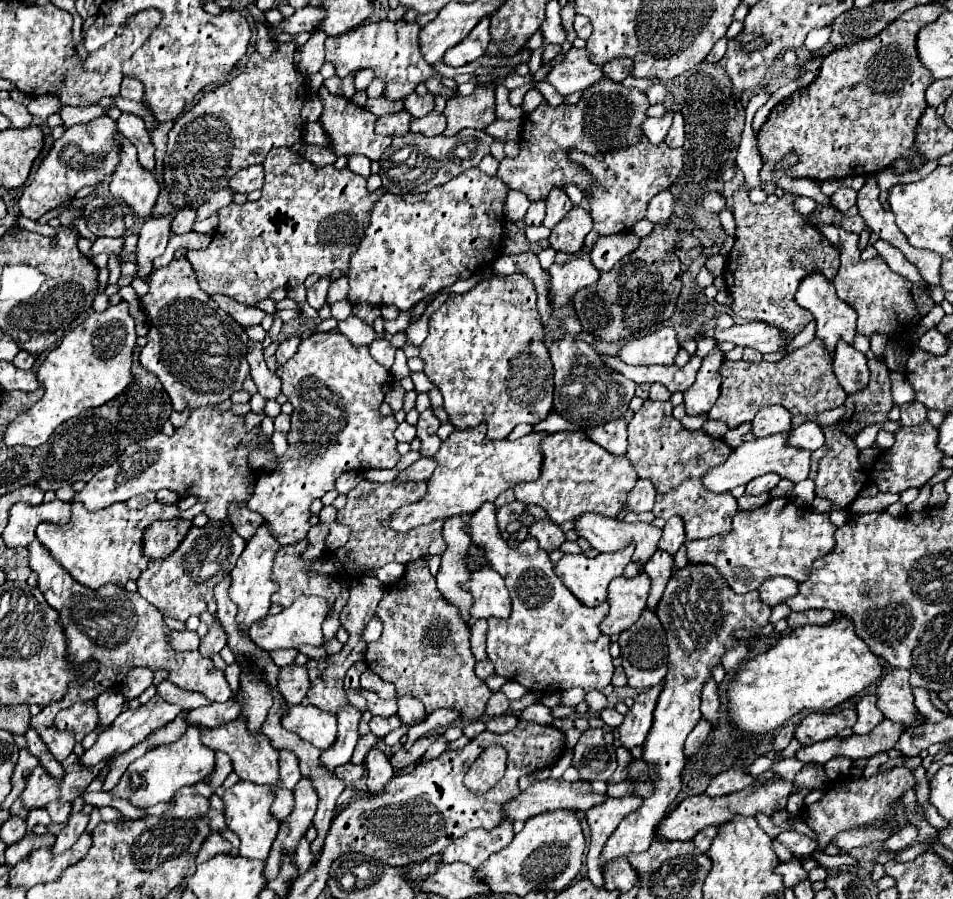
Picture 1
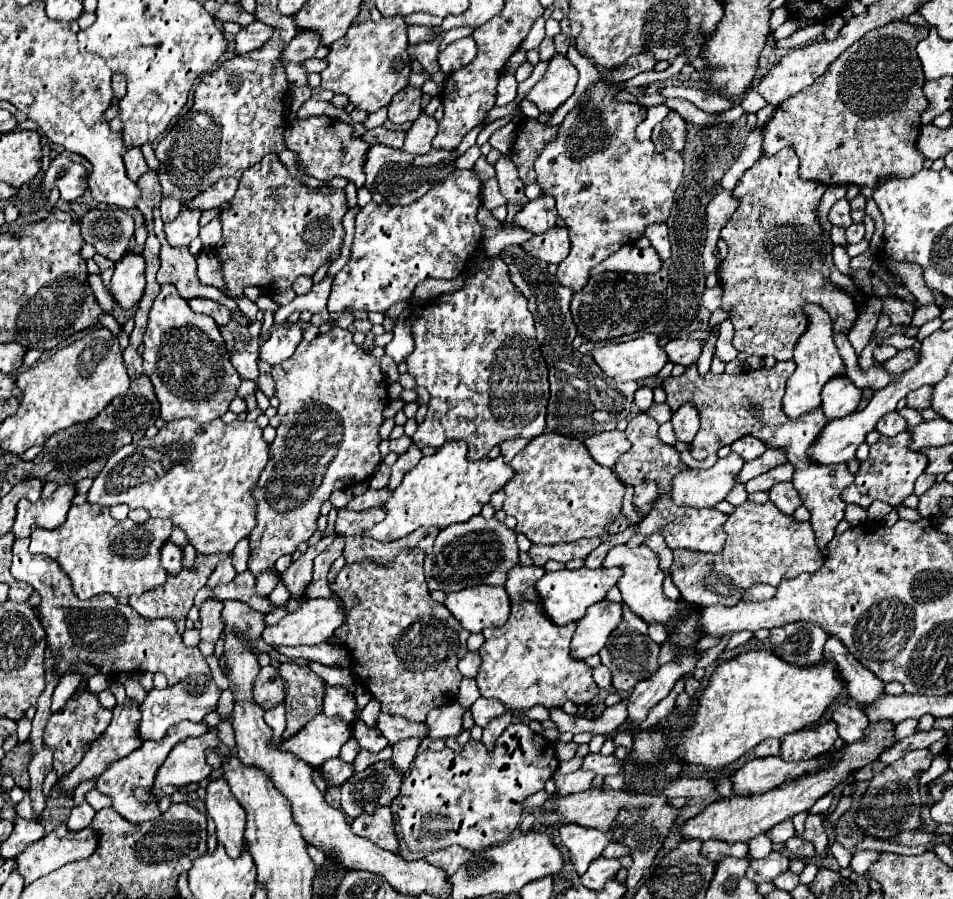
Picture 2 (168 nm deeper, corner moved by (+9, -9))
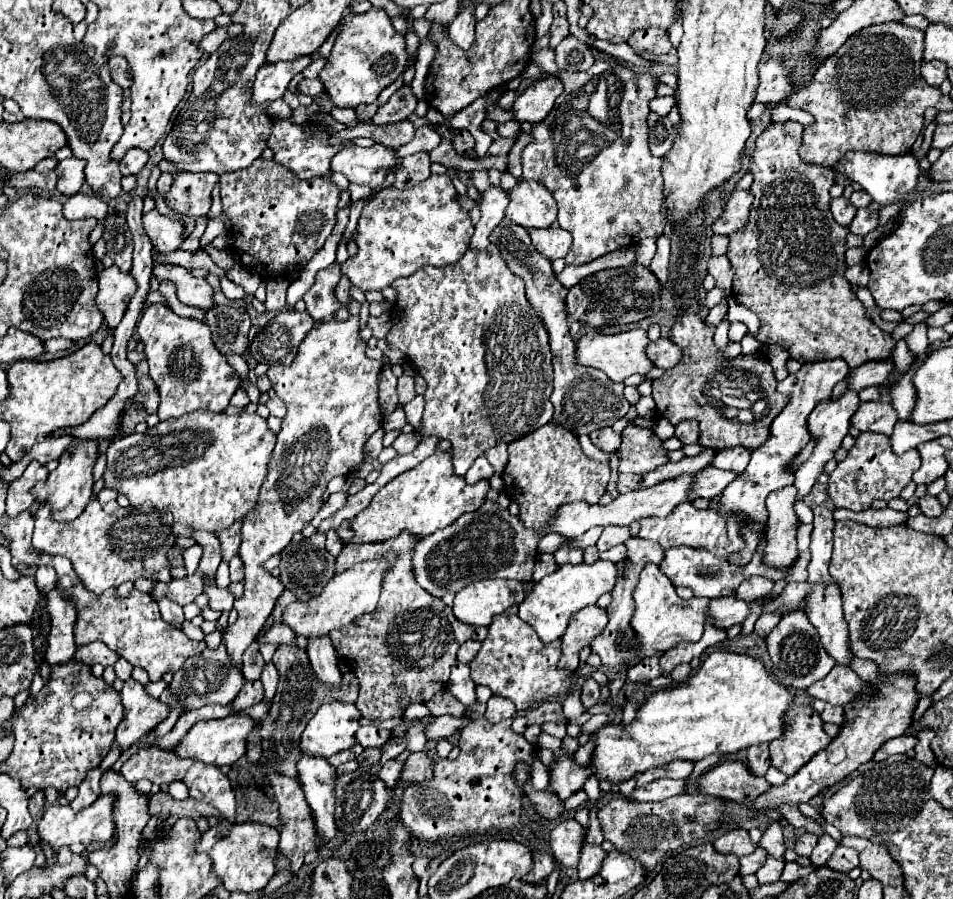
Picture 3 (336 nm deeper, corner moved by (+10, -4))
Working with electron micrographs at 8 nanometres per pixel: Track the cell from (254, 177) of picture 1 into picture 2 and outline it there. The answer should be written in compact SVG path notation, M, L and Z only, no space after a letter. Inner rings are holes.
M225 177L219 179L215 185L211 185L207 191L201 191L199 195L195 195L195 199L191 199L191 205L185 205L187 209L215 209L223 203L229 203L237 191L239 181L233 177Z

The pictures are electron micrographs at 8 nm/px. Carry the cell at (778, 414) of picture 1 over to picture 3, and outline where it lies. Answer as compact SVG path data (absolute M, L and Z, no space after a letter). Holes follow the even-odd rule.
M732 446L732 448L722 448L716 452L712 466L722 468L722 470L738 470L744 472L748 462L750 462L752 450L746 446Z

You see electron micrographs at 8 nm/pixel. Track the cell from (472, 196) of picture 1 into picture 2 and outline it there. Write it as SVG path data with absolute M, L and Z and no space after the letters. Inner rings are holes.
M455 169L443 183L431 187L411 205L389 205L371 201L355 217L355 241L349 263L335 275L329 313L379 311L405 301L413 289L429 279L457 279L465 263L481 243L477 209L481 205L481 181L469 169Z

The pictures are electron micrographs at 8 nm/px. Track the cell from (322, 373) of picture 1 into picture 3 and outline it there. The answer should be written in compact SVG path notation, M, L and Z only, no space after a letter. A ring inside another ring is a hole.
M350 316L344 322L328 320L316 324L310 334L302 340L298 354L290 366L274 364L266 372L272 388L278 398L284 400L288 412L282 420L282 428L278 432L276 448L272 450L268 474L264 478L264 484L258 494L258 506L250 518L242 524L242 544L238 556L244 562L246 568L246 590L240 600L234 602L234 608L238 610L238 620L224 632L224 644L226 652L236 668L242 668L242 654L244 650L256 640L256 634L268 620L278 596L282 594L284 586L278 576L272 576L268 570L264 570L264 562L280 554L292 540L296 532L302 532L306 524L312 522L316 512L322 508L322 494L326 492L326 484L336 476L352 476L358 472L360 464L364 462L364 444L366 440L382 426L382 410L378 404L378 374L382 370L382 362L372 360L364 354L366 342L360 338L360 318Z

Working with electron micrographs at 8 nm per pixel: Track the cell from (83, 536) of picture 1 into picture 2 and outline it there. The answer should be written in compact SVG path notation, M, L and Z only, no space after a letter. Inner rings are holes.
M85 503L73 505L67 521L57 529L33 527L29 551L55 559L73 581L73 591L79 599L91 599L101 593L131 597L165 583L167 573L159 565L159 551L161 545L169 541L171 529L171 519L149 519L141 525L131 519L115 521L107 507Z

